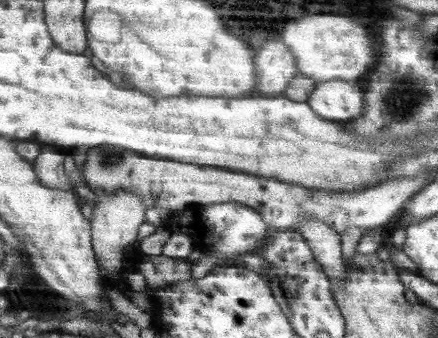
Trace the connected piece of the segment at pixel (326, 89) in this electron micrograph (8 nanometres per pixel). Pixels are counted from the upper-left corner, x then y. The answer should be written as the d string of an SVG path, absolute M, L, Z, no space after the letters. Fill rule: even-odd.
M319 82L317 91L308 102L325 119L346 123L364 112L367 96L365 89L361 89L361 85L357 83L361 82Z

